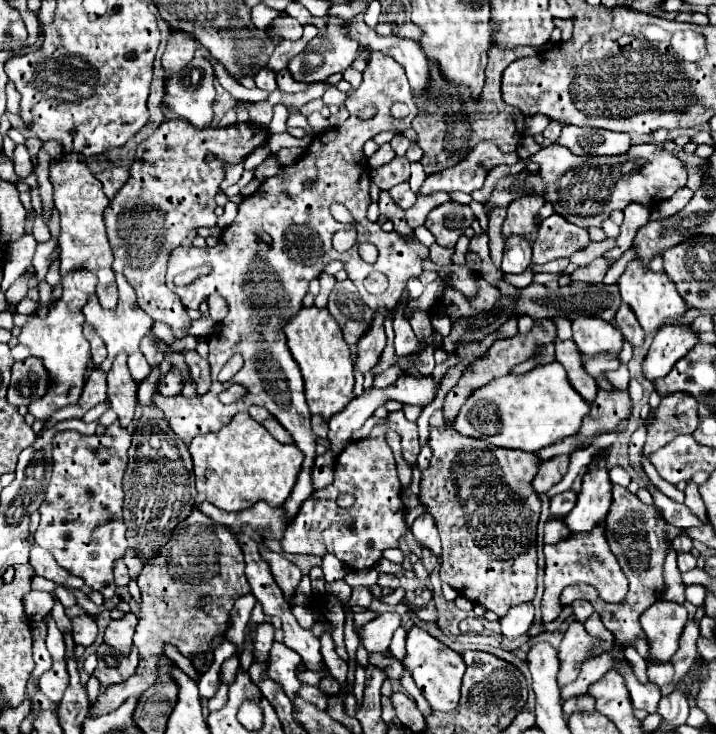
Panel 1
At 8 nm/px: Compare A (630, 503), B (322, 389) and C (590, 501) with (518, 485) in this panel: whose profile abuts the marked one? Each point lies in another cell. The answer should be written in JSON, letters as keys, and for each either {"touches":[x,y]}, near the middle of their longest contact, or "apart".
{"A":"apart","B":"apart","C":"apart"}

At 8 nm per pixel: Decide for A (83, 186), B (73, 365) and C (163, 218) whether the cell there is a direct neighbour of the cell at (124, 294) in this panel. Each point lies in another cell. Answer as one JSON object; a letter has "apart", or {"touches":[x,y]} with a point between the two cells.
{"A":{"touches":[117,295]},"B":{"touches":[85,305]},"C":{"touches":[136,295]}}

